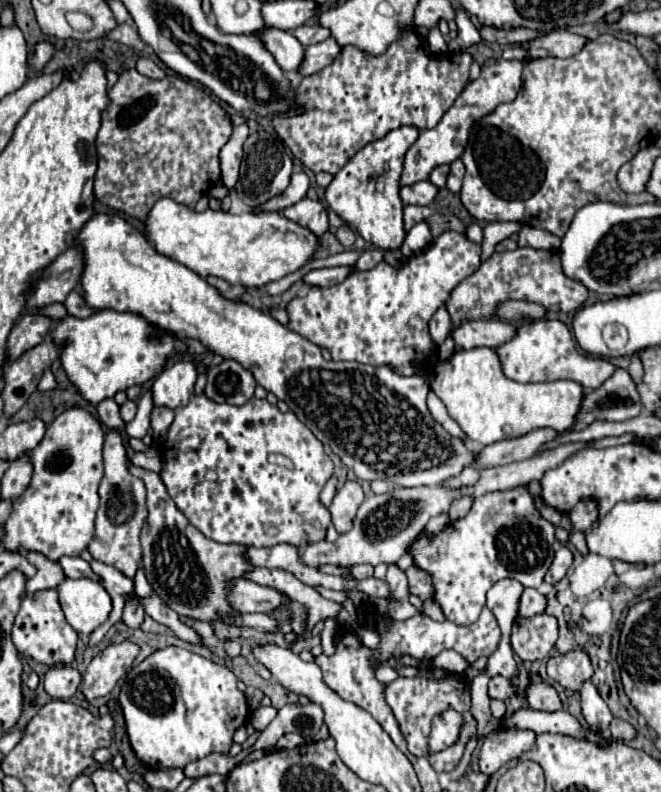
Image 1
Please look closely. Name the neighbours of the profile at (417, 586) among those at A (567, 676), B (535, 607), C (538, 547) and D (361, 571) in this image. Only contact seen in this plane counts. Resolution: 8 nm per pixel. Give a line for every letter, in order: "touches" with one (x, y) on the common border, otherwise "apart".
A: apart
B: apart
C: touches (430, 577)
D: apart

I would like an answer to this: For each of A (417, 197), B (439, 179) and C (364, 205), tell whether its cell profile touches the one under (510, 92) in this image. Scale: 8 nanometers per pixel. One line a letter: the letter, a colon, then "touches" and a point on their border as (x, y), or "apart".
A: touches (415, 183)
B: touches (435, 168)
C: touches (404, 157)

